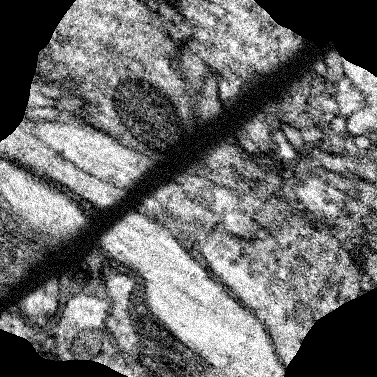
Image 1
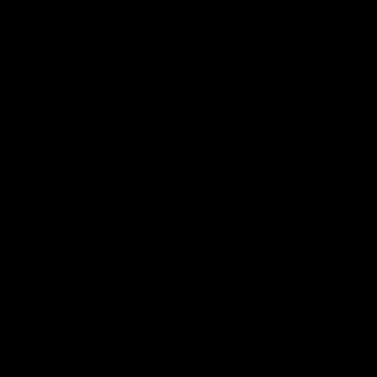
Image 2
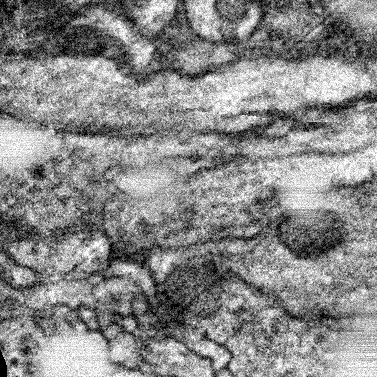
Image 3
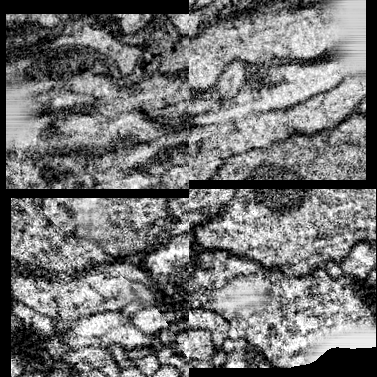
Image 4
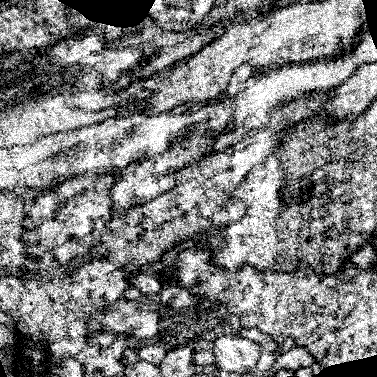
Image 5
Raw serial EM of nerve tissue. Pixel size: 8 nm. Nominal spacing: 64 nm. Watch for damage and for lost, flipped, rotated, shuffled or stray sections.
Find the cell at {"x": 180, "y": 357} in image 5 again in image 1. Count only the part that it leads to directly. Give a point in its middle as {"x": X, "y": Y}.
{"x": 348, "y": 97}

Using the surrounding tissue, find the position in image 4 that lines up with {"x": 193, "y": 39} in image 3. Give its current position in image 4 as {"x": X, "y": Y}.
{"x": 174, "y": 40}

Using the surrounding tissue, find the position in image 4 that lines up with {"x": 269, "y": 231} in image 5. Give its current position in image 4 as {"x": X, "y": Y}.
{"x": 246, "y": 222}

